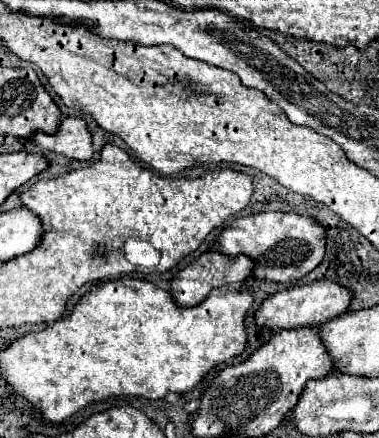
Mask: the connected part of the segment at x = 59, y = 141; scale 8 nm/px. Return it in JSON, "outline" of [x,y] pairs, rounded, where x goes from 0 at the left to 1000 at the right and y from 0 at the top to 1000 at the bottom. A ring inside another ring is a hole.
{"outline":[[[177,267],[156,285],[150,304],[140,304],[140,308],[98,304],[98,308],[87,308],[82,322],[113,345],[140,345],[140,349],[156,349],[182,363],[230,368],[245,358],[240,308],[214,267]]]}

